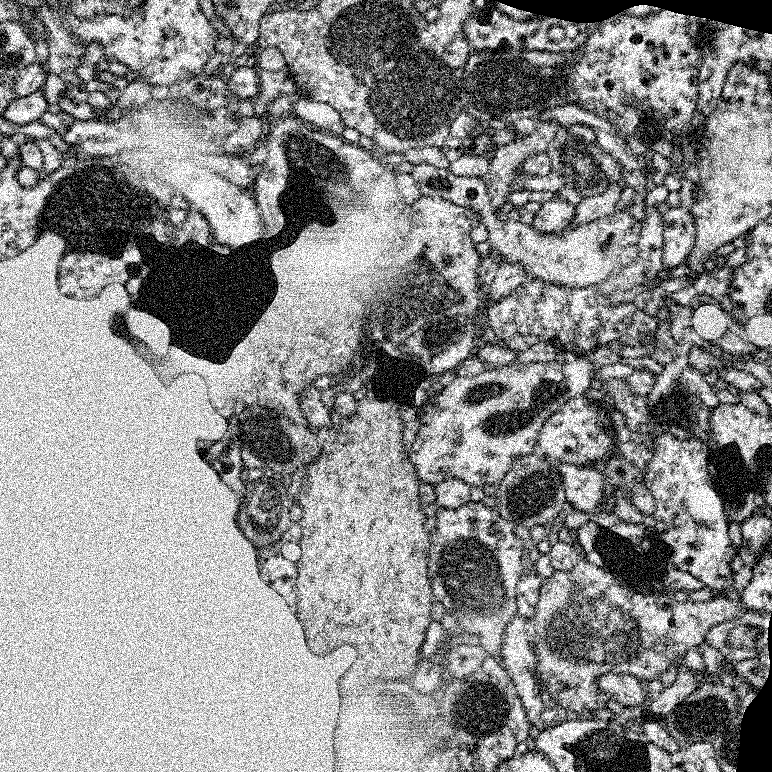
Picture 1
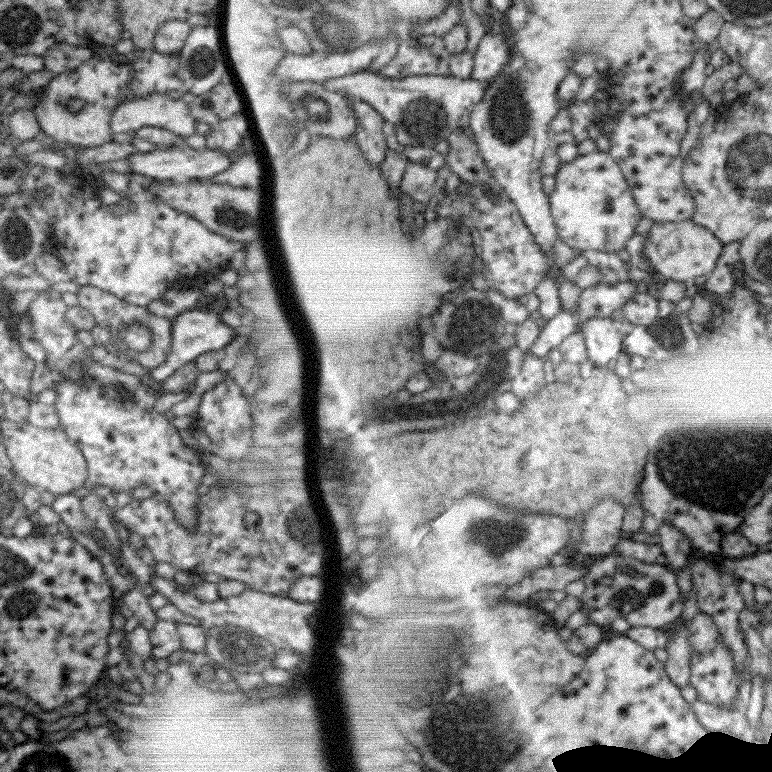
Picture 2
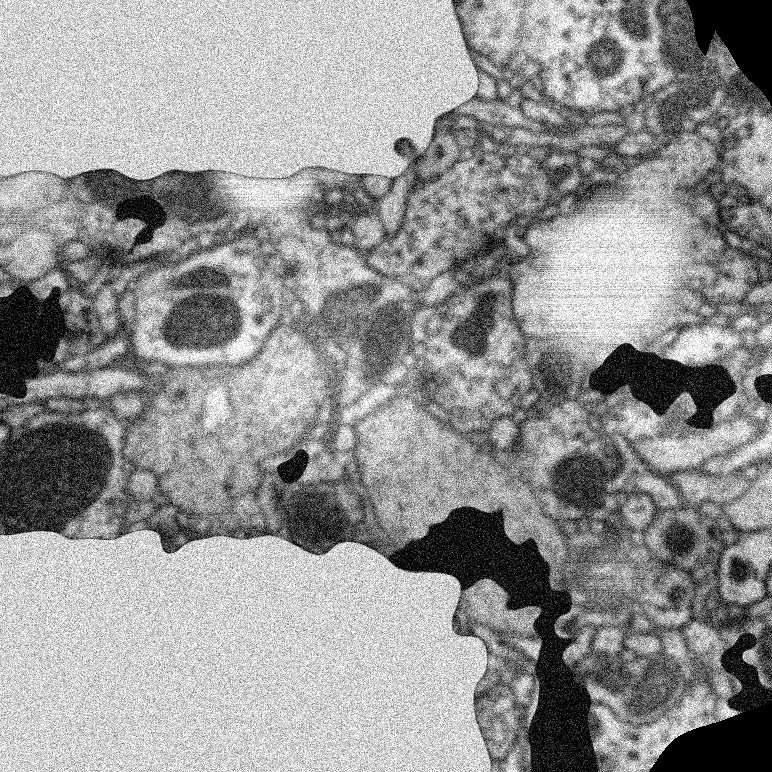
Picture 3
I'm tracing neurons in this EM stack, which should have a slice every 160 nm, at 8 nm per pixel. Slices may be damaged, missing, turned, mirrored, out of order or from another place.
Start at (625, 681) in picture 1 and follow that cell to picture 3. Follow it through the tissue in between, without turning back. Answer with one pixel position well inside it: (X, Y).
(666, 454)

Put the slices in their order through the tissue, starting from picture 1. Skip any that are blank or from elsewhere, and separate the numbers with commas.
1, 3, 2

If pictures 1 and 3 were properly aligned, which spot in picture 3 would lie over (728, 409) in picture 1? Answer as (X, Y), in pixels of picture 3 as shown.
(644, 178)

